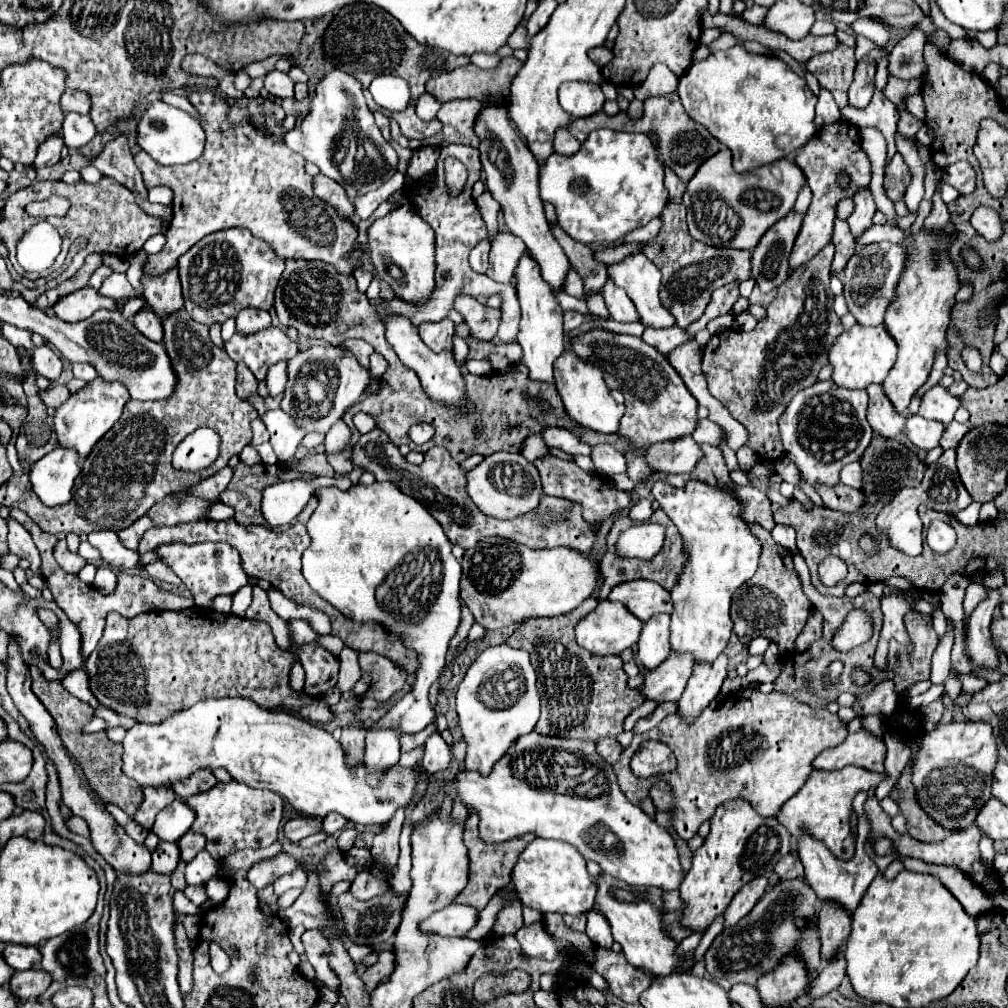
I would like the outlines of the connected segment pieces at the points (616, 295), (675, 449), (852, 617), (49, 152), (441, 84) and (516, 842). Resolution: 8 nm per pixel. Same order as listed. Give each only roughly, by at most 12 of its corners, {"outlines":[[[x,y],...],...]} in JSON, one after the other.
{"outlines":[[[610,278],[604,286],[606,306],[618,322],[638,322],[640,314],[624,290]],[[694,438],[648,450],[656,472],[692,472],[704,458]],[[850,610],[832,636],[840,652],[872,636],[872,614]],[[50,138],[40,146],[34,160],[36,168],[60,162],[62,142]],[[514,56],[498,68],[474,64],[434,76],[426,92],[438,102],[474,98],[504,106],[522,68]],[[466,820],[468,883],[455,902],[484,910],[510,884],[516,858],[534,834],[486,844]]]}

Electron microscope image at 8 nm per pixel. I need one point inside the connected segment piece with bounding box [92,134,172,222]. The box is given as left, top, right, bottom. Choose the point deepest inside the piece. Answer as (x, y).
(115, 160)

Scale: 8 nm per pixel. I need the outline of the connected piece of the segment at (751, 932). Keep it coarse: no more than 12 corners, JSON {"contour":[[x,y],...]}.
{"contour":[[782,880],[706,952],[712,978],[756,984],[800,942],[820,966],[816,928],[792,918],[814,916],[816,894]]}

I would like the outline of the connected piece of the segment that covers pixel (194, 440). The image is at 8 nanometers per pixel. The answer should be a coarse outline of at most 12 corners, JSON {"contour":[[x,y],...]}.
{"contour":[[210,428],[186,436],[174,452],[178,470],[198,472],[218,456],[220,438]]}

